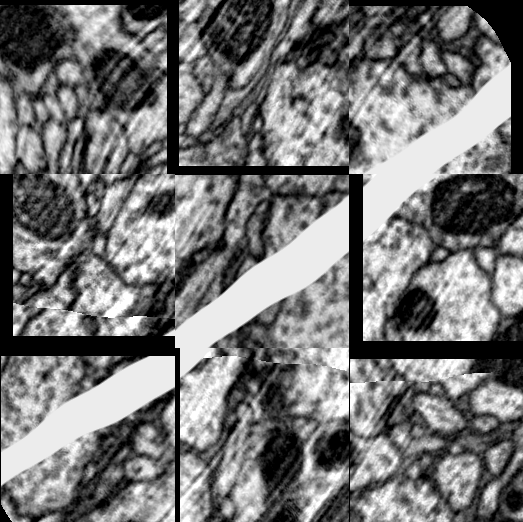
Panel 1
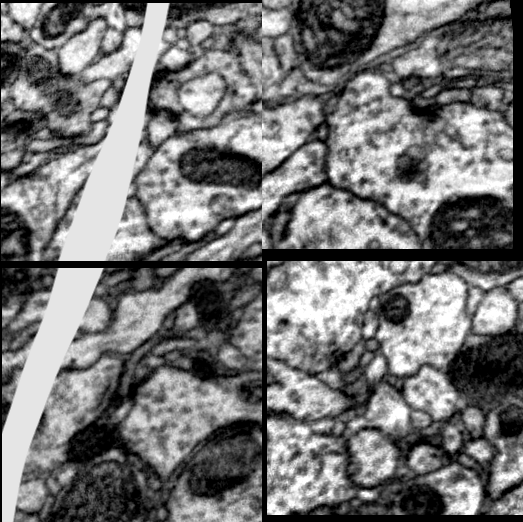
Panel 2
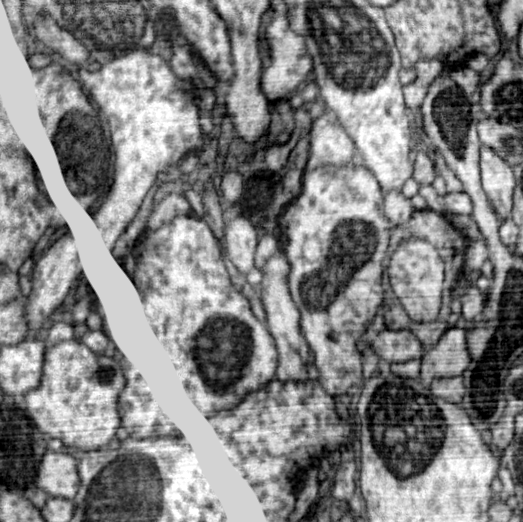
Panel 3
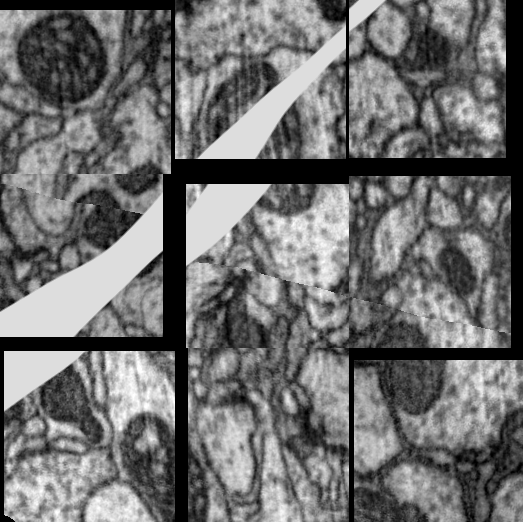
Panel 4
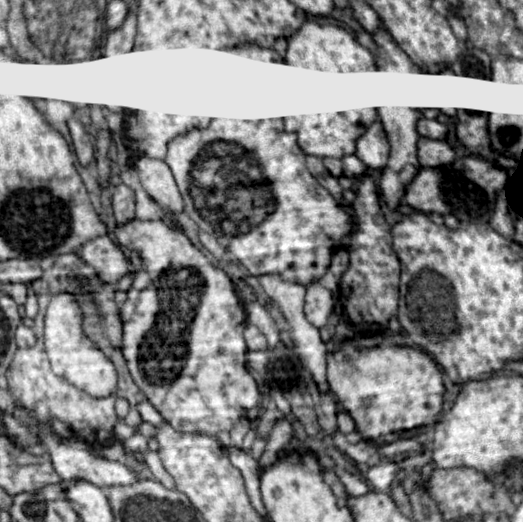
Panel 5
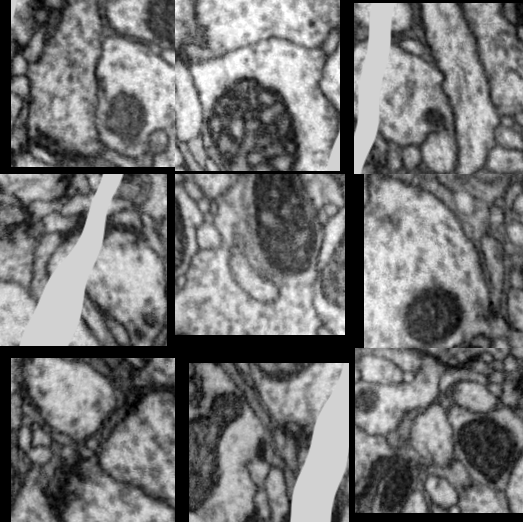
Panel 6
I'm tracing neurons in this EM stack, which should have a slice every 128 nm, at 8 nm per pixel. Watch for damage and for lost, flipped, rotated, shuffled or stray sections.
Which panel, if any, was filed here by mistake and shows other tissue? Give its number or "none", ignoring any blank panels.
none

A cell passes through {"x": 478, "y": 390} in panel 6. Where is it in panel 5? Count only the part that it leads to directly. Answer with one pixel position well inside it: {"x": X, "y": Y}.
{"x": 72, "y": 460}

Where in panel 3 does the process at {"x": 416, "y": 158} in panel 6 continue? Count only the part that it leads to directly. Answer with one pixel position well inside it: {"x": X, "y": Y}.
{"x": 59, "y": 331}

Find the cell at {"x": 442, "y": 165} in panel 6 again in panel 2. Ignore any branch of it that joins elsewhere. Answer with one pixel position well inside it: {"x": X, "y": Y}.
{"x": 431, "y": 391}

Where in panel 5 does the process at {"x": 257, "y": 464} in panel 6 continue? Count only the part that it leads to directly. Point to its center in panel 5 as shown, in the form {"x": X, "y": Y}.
{"x": 254, "y": 339}

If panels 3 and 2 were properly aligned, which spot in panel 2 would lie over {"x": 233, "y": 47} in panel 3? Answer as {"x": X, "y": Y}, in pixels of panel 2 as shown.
{"x": 80, "y": 373}

